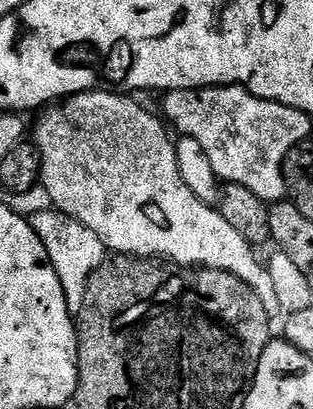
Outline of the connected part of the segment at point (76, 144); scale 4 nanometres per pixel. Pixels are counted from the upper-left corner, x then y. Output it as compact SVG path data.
M118 91L76 93L72 97L65 98L61 103L47 108L45 112L41 114L43 117L39 119L38 126L34 129L32 141L33 144L38 146L38 150L42 156L42 180L40 184L48 189L48 193L51 195L53 201L53 208L57 210L57 212L65 213L68 217L76 218L84 227L91 229L91 231L100 238L103 246L115 254L129 253L131 257L156 257L167 261L174 261L178 265L228 271L232 275L236 275L240 278L241 281L248 283L248 285L256 291L260 303L264 303L264 311L268 311L268 315L271 319L281 318L283 311L280 307L280 299L276 295L276 287L272 287L269 268L267 268L263 262L262 265L258 262L258 257L254 254L257 252L252 248L250 242L240 235L240 231L236 231L236 227L232 227L232 223L228 223L228 219L222 216L221 212L204 204L196 195L192 195L188 183L184 183L184 179L180 175L180 167L176 159L176 151L174 150L176 144L175 138L173 136L170 138L169 135L166 134L165 127L167 128L167 126L163 124L161 120L158 122L144 106L137 105L134 101L137 100L135 100L133 96L123 95Z

